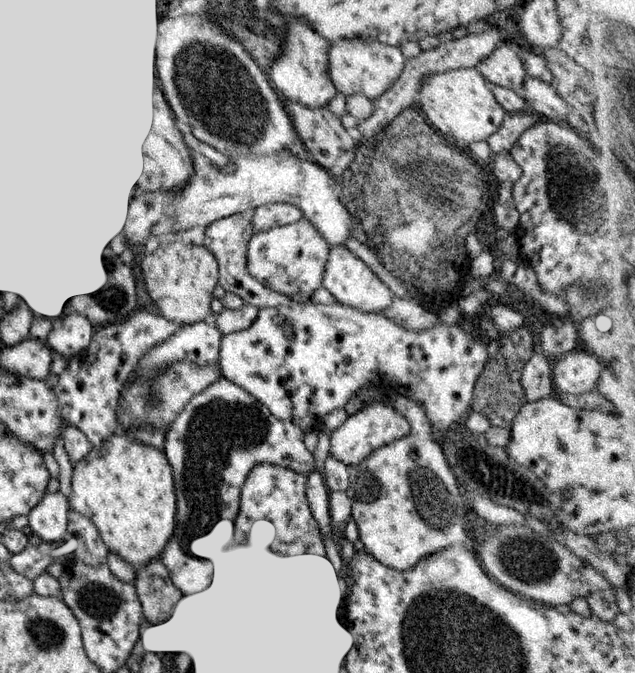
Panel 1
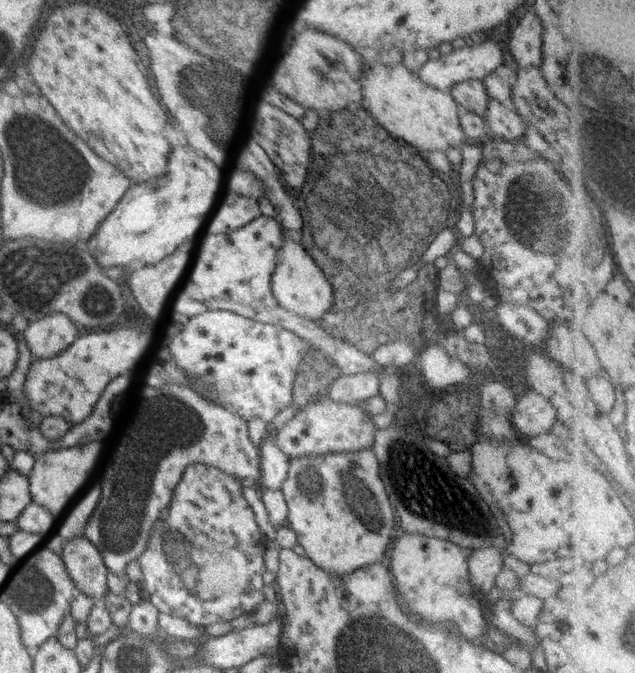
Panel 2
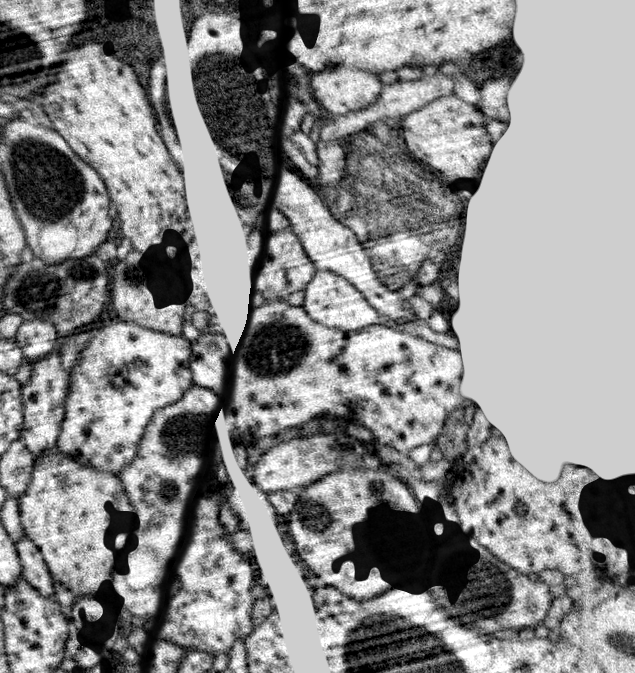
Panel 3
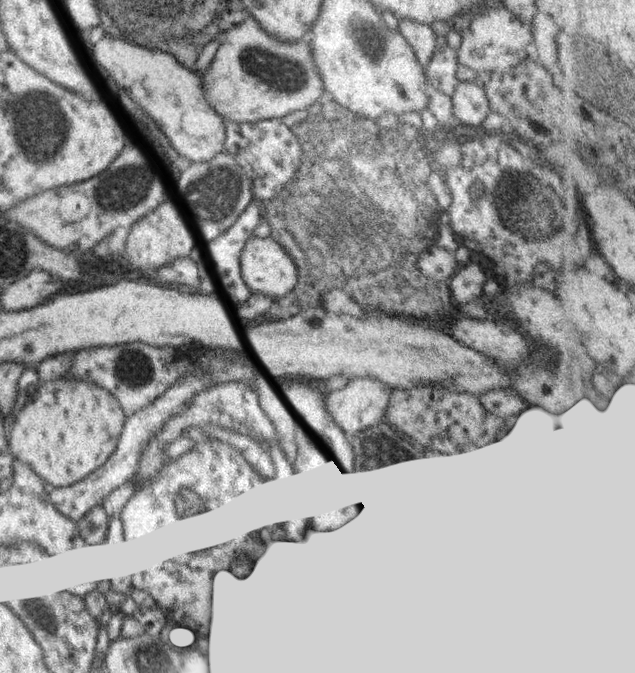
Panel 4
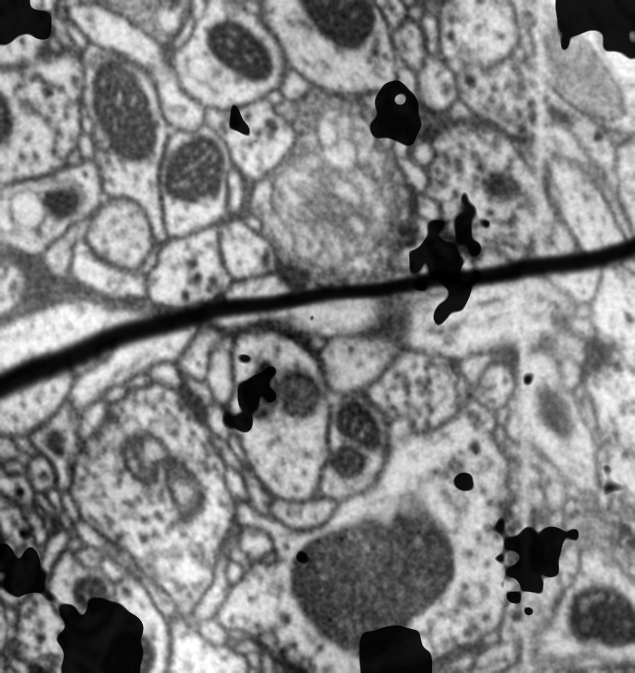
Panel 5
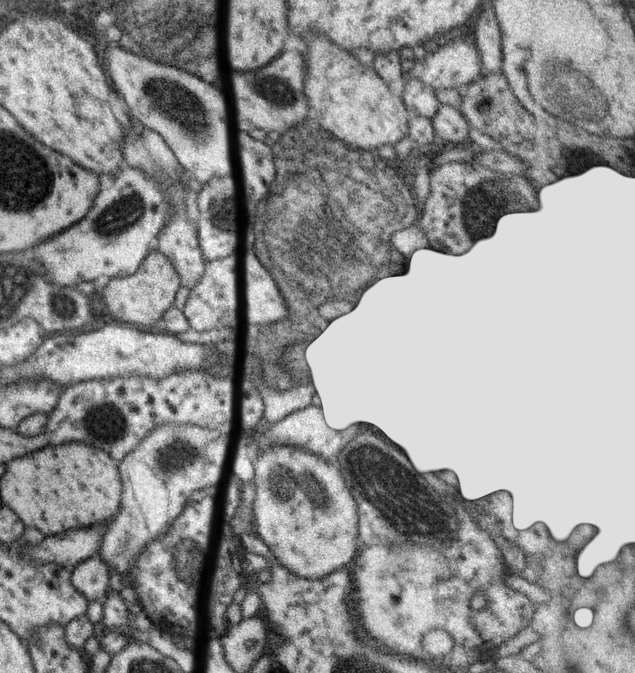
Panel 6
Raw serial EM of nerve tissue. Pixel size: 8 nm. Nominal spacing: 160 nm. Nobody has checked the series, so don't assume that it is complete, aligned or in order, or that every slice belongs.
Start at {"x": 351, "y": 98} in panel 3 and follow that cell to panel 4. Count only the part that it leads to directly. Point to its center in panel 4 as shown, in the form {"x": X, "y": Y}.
{"x": 252, "y": 78}

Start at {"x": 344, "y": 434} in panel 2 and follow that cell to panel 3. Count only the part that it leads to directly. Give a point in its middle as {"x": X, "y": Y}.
{"x": 290, "y": 464}

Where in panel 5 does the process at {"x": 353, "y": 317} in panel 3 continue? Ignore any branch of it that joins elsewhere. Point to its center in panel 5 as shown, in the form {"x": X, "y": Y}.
{"x": 245, "y": 254}

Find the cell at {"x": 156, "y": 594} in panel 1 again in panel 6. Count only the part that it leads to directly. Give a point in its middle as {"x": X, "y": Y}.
{"x": 90, "y": 578}

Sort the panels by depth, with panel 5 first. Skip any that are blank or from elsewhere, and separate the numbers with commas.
5, 4, 6, 2, 1, 3

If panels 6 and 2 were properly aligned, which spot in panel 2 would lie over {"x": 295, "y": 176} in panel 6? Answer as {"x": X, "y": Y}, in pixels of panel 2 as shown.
{"x": 329, "y": 157}

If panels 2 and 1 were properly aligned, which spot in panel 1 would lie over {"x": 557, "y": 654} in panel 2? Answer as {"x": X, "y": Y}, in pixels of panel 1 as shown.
{"x": 625, "y": 615}

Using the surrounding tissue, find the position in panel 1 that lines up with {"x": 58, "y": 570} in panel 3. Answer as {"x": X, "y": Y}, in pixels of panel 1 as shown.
{"x": 122, "y": 566}

